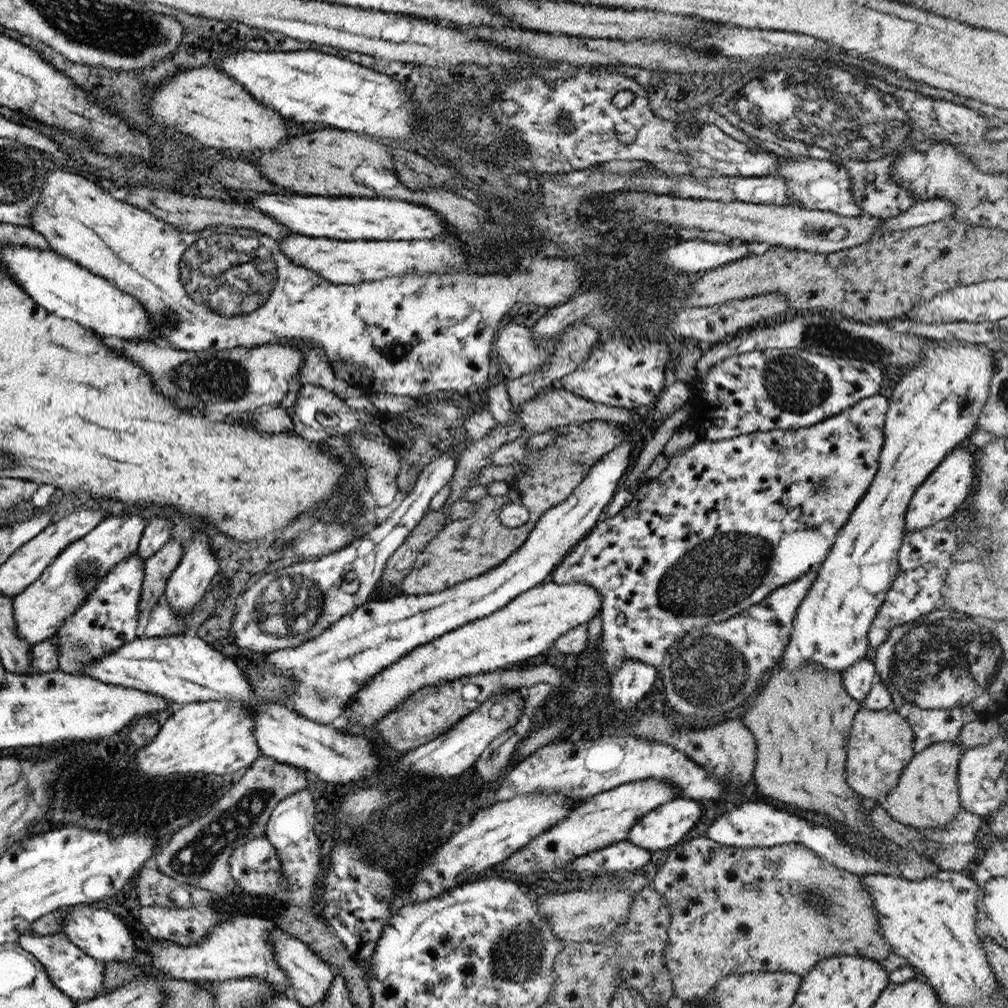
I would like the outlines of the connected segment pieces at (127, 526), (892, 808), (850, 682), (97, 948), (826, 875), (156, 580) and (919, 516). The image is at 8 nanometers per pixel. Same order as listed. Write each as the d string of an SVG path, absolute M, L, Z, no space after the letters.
M137 514L106 516L85 536L75 540L45 567L45 570L21 594L12 597L12 616L18 635L28 645L48 639L67 621L94 589L94 585L114 564L136 552L147 521Z
M946 740L945 742L930 744L921 752L915 752L911 761L905 765L905 768L902 768L897 784L892 787L885 798L878 800L878 804L893 820L903 825L913 828L936 828L936 826L943 828L955 818L960 809L957 767L962 751L963 749L956 740Z
M869 657L856 660L851 666L840 671L842 687L855 701L865 698L871 685L877 679L874 664Z
M76 904L67 908L68 914L62 918L62 928L59 933L65 933L66 939L69 939L73 946L77 946L86 956L103 964L113 961L135 962L137 948L133 946L129 930L115 914L106 908L101 910L87 904Z
M704 835L678 843L665 856L665 861L657 869L653 877L653 890L662 898L665 908L669 911L670 920L666 928L667 945L663 951L665 969L671 976L674 996L685 1001L703 998L705 994L721 979L728 975L753 972L793 972L800 977L806 975L823 959L837 955L857 955L883 963L891 952L889 944L878 931L878 918L874 910L872 898L862 887L862 875L854 875L842 868L833 867L819 858L815 852L799 843L775 845L772 847L739 848L723 846Z
M169 538L159 550L144 560L143 576L140 588L140 599L137 611L141 614L151 613L151 609L157 605L158 600L164 596L164 586L169 575L177 566L184 549L180 542Z
M965 445L953 449L937 468L930 472L925 481L915 490L909 500L904 516L904 532L917 532L917 529L938 526L941 521L955 515L954 510L968 496L975 481L974 458Z

